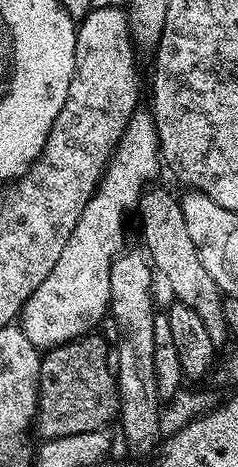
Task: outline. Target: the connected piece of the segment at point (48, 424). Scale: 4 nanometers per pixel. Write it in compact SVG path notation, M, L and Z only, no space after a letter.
M93 336L73 338L61 346L54 346L44 351L39 368L39 384L37 385L37 416L35 430L42 435L42 439L62 438L83 432L105 430L108 422L118 417L119 395L117 380L110 363L103 363L102 355L95 348Z

